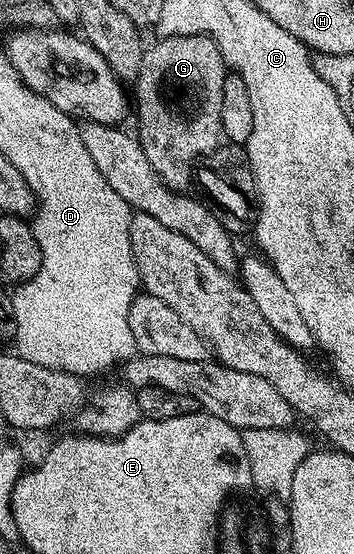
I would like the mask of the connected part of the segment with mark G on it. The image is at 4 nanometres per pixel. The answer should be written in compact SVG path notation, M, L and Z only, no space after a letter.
M203 34L199 36L165 36L157 39L157 44L147 49L142 58L142 70L136 75L134 87L136 87L136 96L134 92L134 120L140 123L140 132L138 131L138 139L142 150L146 154L147 161L150 166L154 166L154 174L158 174L158 178L165 186L172 189L174 192L183 193L184 188L193 183L194 169L197 167L198 161L202 156L209 156L215 148L221 147L222 144L222 82L226 75L226 65L222 54L218 50L218 46L210 37Z

